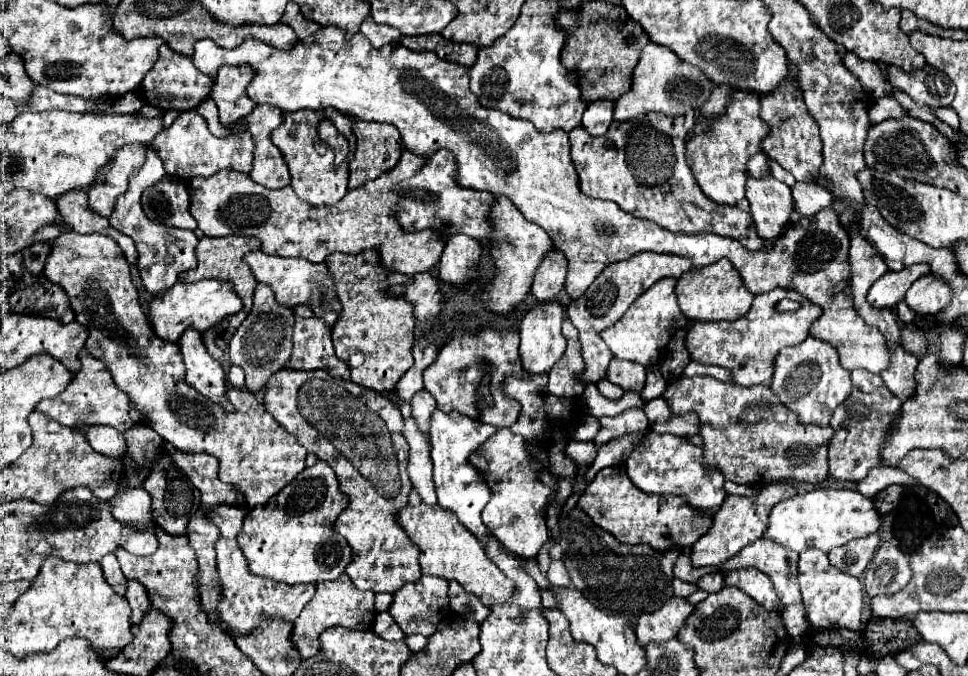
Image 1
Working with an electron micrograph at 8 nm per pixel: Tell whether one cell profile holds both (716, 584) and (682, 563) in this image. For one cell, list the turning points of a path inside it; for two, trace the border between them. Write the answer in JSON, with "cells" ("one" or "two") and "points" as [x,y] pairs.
{"cells":"two","points":[[696,584],[703,576],[718,571]]}

